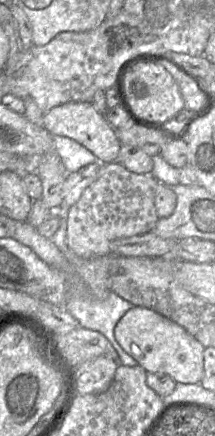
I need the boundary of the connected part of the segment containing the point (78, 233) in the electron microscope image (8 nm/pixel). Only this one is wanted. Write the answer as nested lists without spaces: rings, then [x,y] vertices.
[[[117,161],[102,164],[97,179],[68,210],[68,248],[81,258],[102,257],[110,254],[112,241],[150,232],[159,220],[155,194],[160,183],[152,173],[130,172]]]

